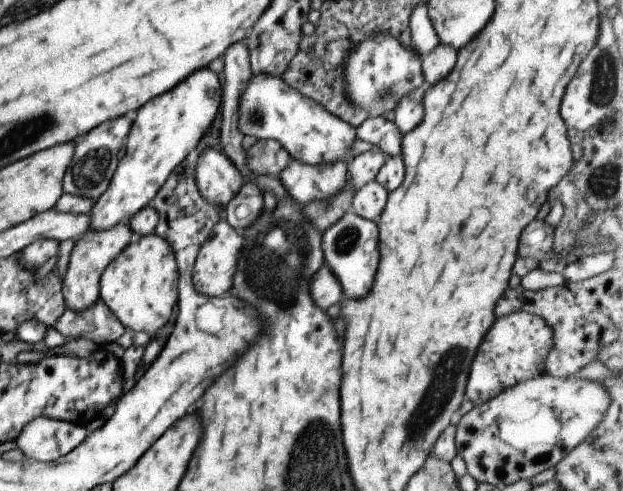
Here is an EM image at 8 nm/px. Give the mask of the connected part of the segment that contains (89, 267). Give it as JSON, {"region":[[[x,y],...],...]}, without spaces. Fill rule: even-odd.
{"region":[[[120,223],[114,225],[112,229],[100,229],[100,231],[92,231],[88,229],[76,242],[70,256],[70,263],[66,276],[63,281],[63,297],[67,309],[72,309],[76,313],[86,311],[88,307],[94,305],[99,297],[99,283],[104,269],[112,263],[112,259],[116,259],[120,253],[128,247],[128,244],[135,238],[133,231],[128,223]]]}

